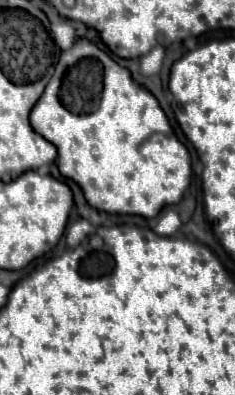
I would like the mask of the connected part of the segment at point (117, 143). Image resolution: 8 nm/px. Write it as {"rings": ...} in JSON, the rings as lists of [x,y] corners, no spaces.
{"rings":[[[87,39],[61,53],[29,123],[57,147],[61,175],[75,181],[95,209],[157,217],[163,207],[179,203],[189,187],[189,151],[175,137],[157,99]]]}

